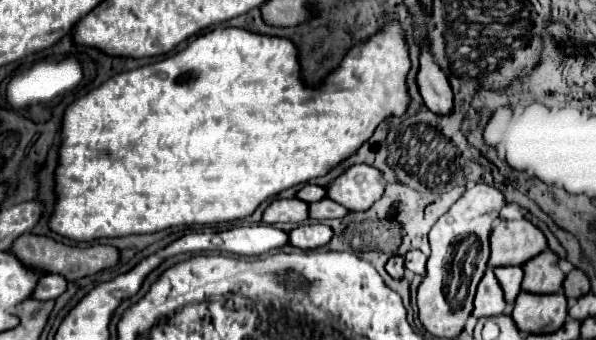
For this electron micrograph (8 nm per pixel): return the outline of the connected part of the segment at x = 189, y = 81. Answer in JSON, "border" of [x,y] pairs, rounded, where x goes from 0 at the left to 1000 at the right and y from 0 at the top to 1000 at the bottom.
{"border":[[[666,56],[649,62],[643,85],[629,103],[612,115],[602,132],[592,132],[579,168],[572,174],[569,197],[559,203],[539,250],[518,256],[502,215],[502,144],[492,121],[478,109],[458,103],[435,103],[421,97],[404,79],[378,79],[357,85],[344,103],[334,103],[314,144],[300,150],[290,168],[280,168],[267,185],[253,185],[223,209],[200,215],[176,238],[169,256],[149,268],[143,285],[129,291],[122,309],[112,315],[106,344],[106,426],[102,426],[102,485],[96,497],[96,568],[99,591],[92,626],[82,644],[86,679],[109,691],[126,709],[153,709],[166,697],[206,697],[227,685],[260,685],[290,662],[320,662],[320,650],[391,650],[421,632],[448,579],[461,579],[471,562],[515,538],[522,526],[549,515],[569,479],[596,456],[609,421],[622,409],[629,379],[653,344],[669,344],[683,332],[690,303],[683,268],[683,215],[690,203],[686,138],[680,121],[680,91]]]}

